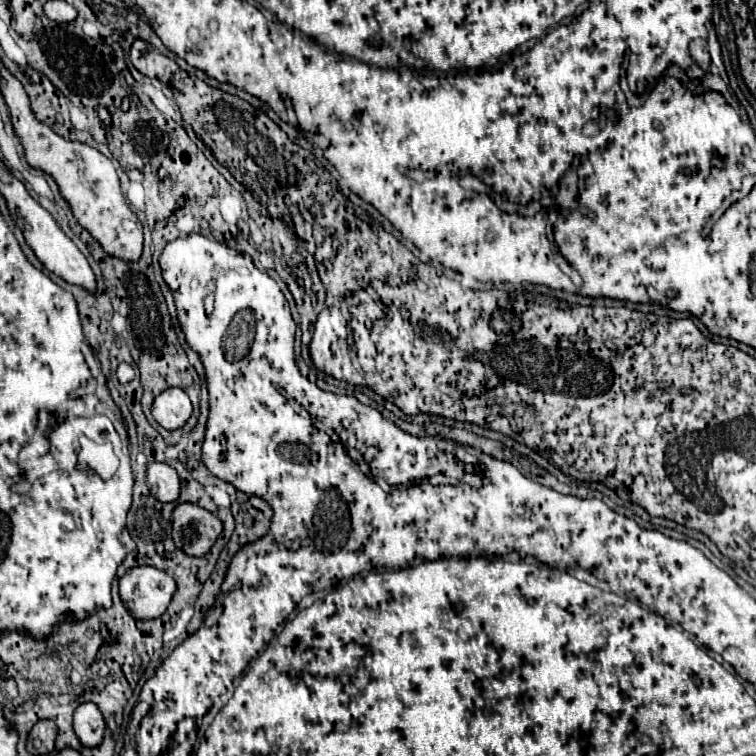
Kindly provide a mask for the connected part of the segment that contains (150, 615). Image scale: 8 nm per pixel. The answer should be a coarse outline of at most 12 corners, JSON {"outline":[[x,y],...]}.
{"outline":[[153,566],[119,580],[137,620],[165,614],[177,582]]}

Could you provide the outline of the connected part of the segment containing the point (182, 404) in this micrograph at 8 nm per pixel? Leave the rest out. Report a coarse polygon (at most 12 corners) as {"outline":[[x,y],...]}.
{"outline":[[169,388],[153,402],[153,416],[165,430],[189,420],[191,400]]}

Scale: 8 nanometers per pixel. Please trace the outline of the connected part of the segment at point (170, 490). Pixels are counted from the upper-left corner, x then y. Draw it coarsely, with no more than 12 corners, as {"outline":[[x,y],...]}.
{"outline":[[149,464],[147,484],[159,502],[177,502],[181,480],[175,468]]}

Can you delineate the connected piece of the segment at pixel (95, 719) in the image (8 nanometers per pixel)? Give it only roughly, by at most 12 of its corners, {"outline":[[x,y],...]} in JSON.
{"outline":[[93,702],[77,706],[73,726],[83,746],[97,746],[105,730]]}

